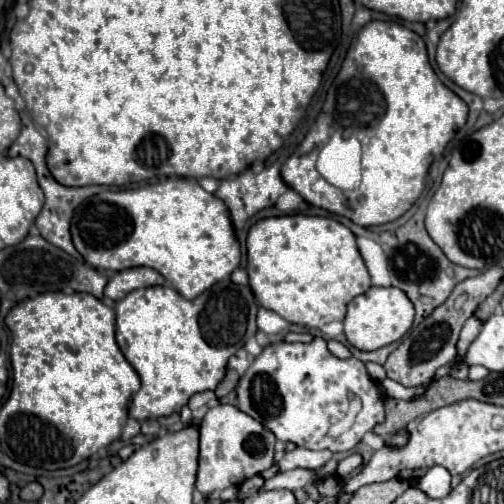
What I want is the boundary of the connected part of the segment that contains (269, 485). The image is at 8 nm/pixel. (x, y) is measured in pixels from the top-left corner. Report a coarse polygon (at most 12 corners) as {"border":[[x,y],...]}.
{"border":[[295,468],[265,480],[261,490],[297,490],[313,472]]}

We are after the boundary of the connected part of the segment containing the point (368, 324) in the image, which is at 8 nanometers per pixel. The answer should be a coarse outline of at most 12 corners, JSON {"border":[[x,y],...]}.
{"border":[[371,286],[351,300],[349,344],[377,350],[411,328],[401,288]]}

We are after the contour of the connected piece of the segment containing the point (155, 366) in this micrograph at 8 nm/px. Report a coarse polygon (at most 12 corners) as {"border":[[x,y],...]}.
{"border":[[229,280],[187,300],[149,286],[117,302],[141,376],[129,416],[171,416],[215,390],[257,332]]}

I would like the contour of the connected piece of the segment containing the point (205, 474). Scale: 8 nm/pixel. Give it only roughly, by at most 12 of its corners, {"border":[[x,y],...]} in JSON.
{"border":[[237,406],[199,424],[201,494],[273,464],[273,432]]}

